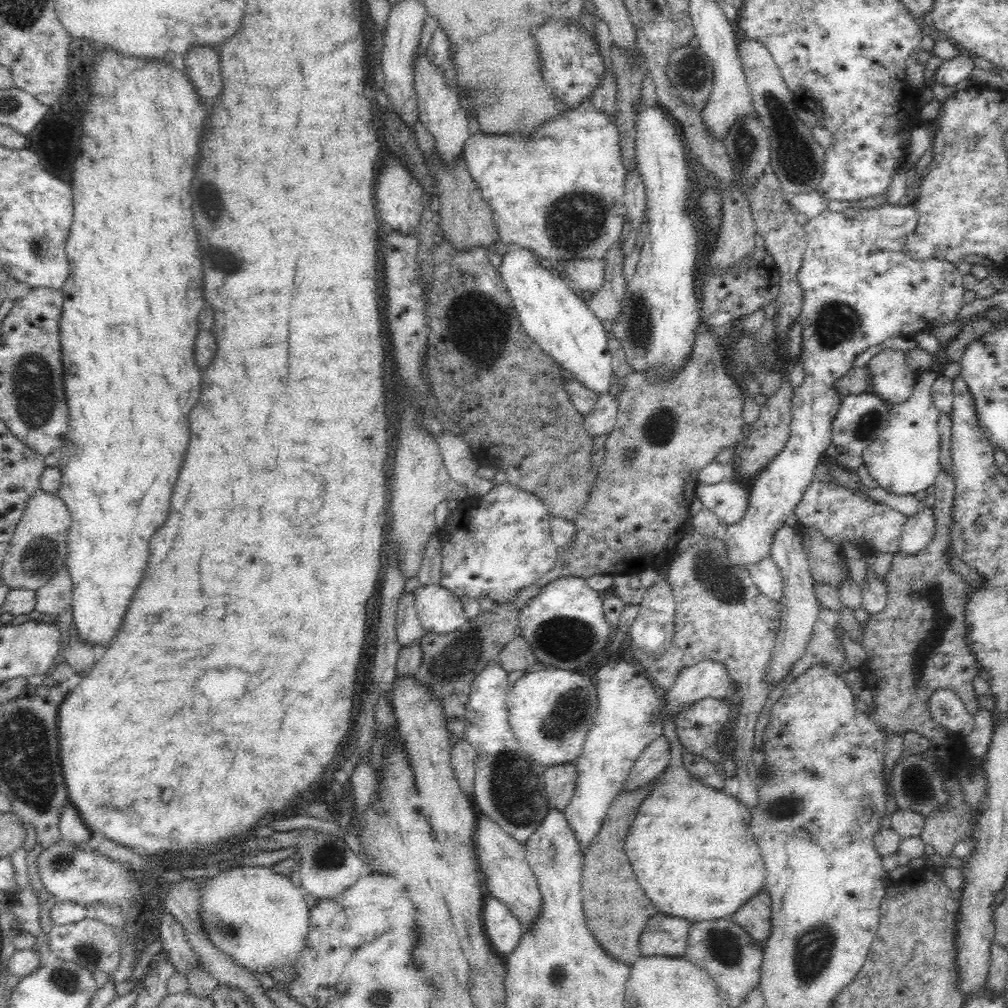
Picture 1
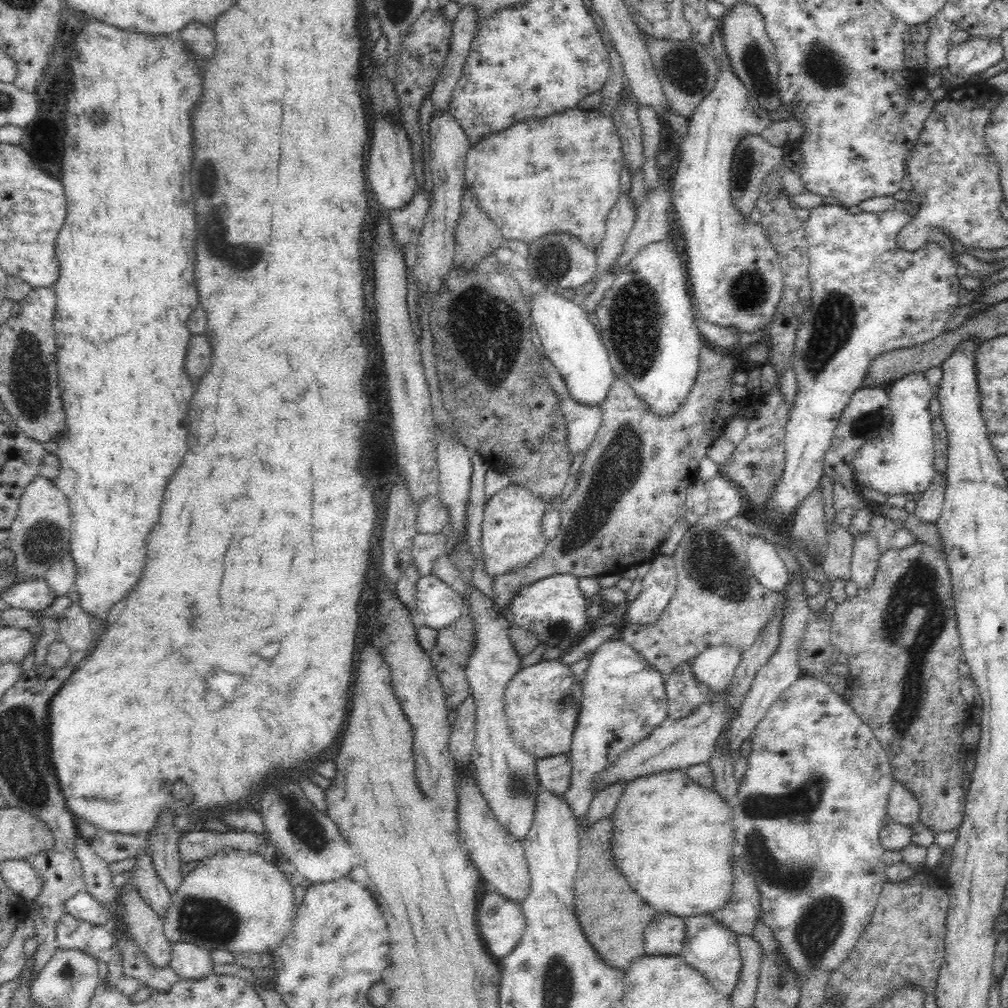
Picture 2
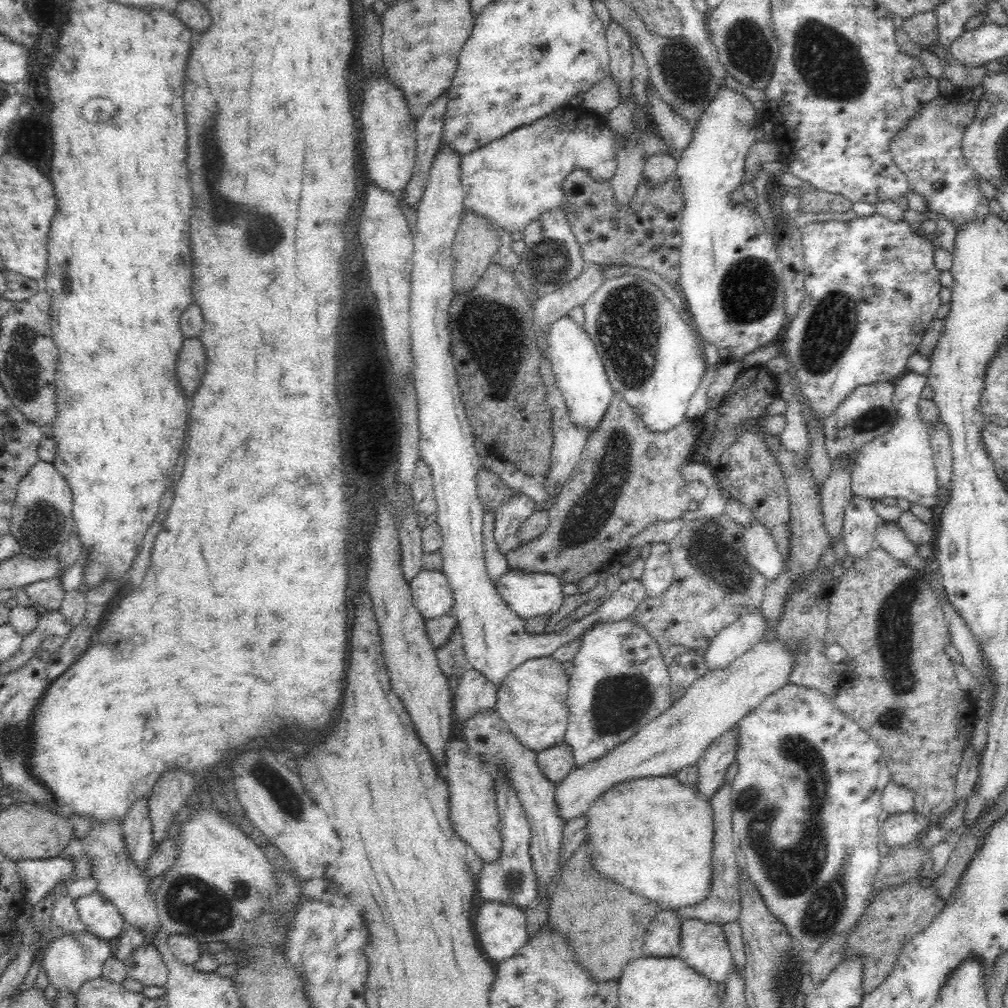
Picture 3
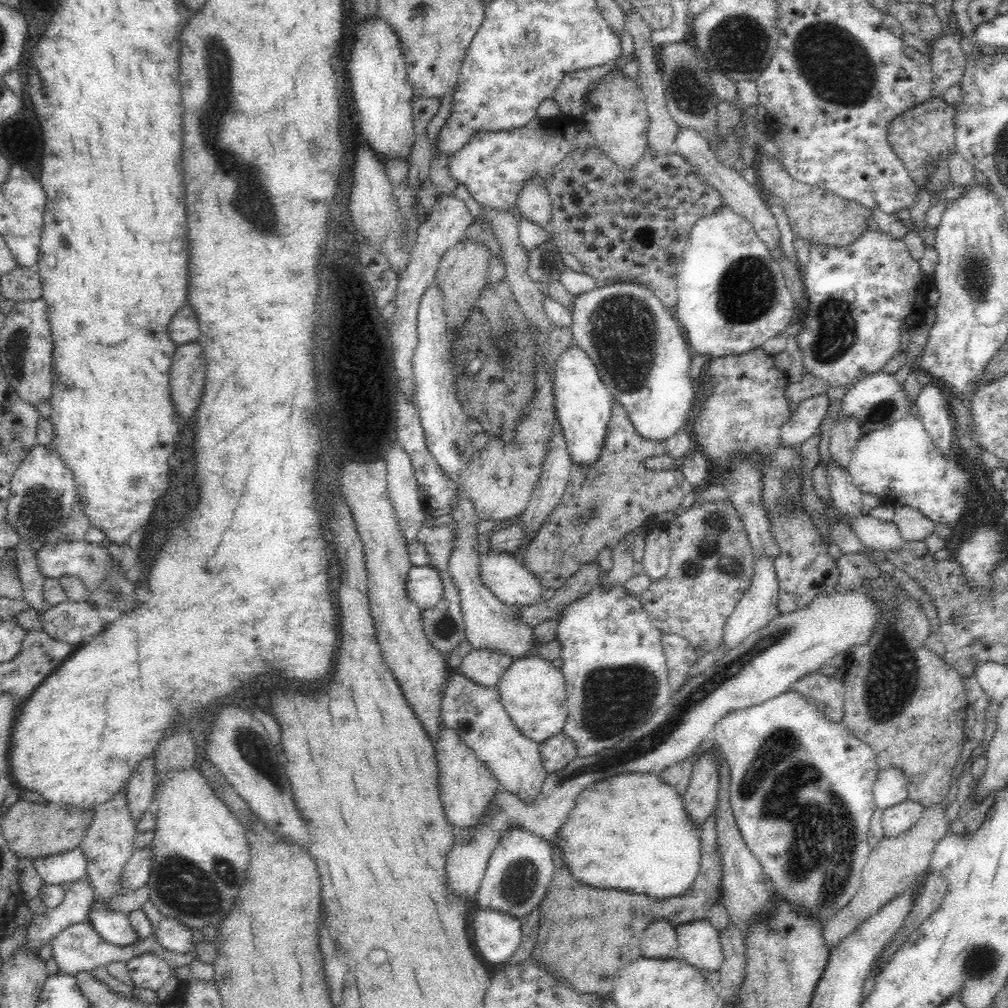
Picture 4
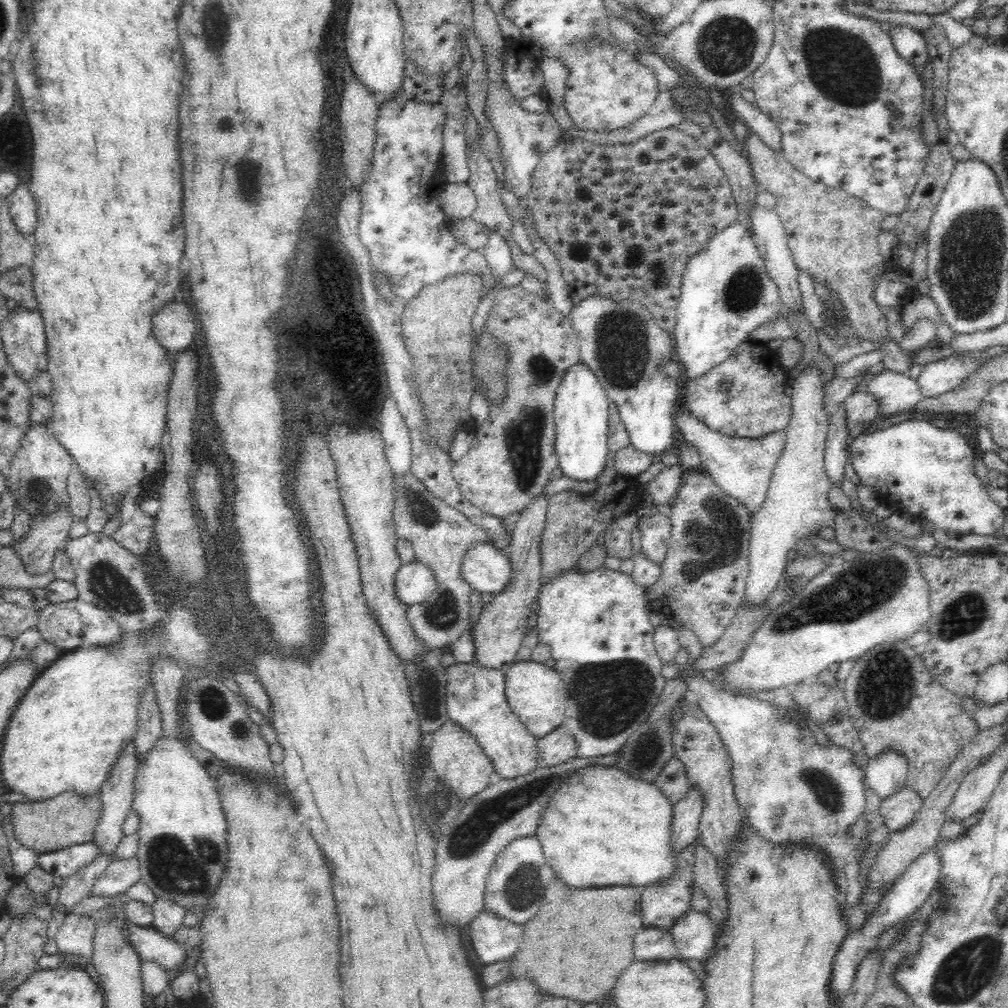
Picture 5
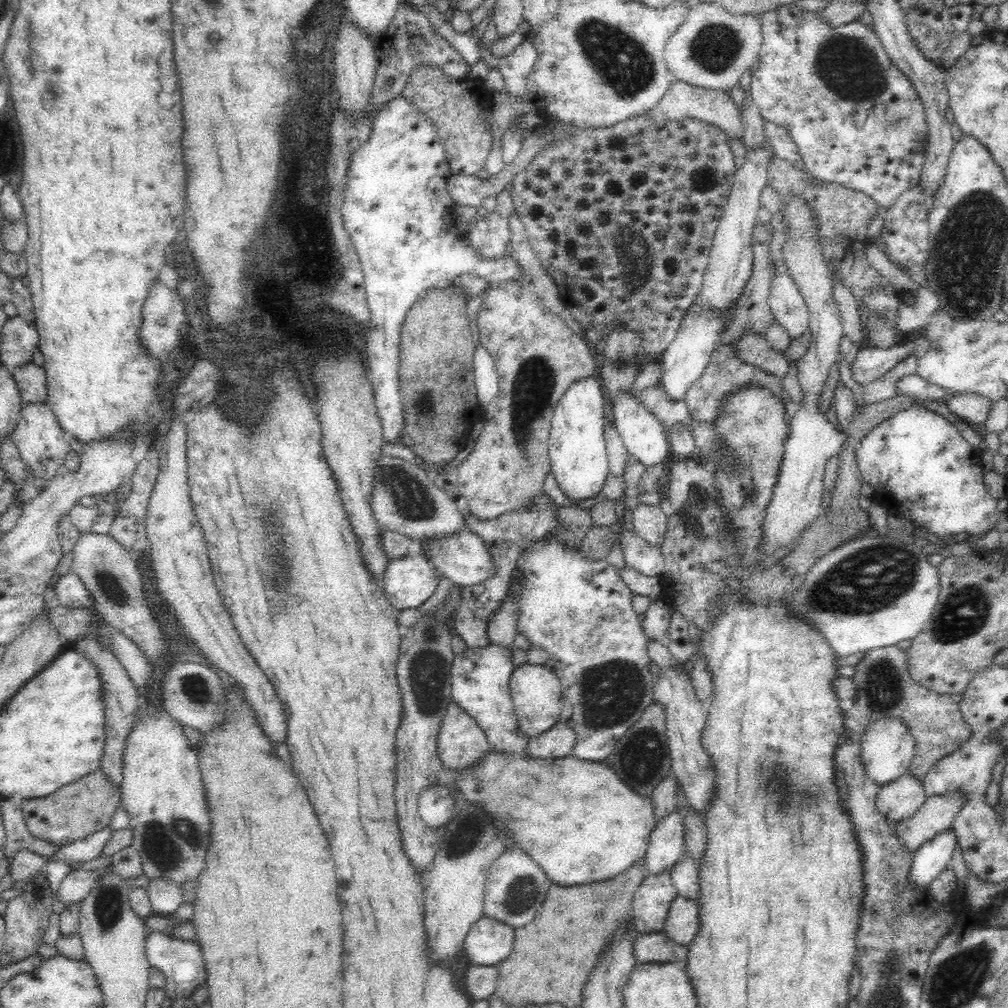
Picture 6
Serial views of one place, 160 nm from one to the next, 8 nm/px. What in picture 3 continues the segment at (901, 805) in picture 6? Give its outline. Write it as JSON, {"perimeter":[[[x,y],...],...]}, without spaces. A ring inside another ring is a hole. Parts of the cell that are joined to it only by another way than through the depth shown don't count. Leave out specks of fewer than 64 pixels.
{"perimeter":[[[912,810],[889,815],[879,824],[879,835],[881,841],[890,847],[902,846],[914,841],[929,826],[926,817]]]}

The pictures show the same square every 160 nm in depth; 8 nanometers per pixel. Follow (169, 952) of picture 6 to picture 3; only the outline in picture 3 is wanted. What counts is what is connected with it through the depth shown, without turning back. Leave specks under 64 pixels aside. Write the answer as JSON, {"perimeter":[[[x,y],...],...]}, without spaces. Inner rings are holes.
{"perimeter":[[[98,891],[74,899],[74,904],[91,935],[114,943],[126,927],[118,909]]]}

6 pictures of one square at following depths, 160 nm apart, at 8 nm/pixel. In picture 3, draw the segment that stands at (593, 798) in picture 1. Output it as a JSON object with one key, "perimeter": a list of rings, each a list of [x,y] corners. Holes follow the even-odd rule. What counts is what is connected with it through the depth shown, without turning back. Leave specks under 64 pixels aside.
{"perimeter":[[[628,618],[611,623],[598,623],[581,636],[581,645],[573,669],[569,672],[569,719],[565,743],[573,752],[575,767],[599,759],[634,736],[640,728],[669,709],[674,700],[670,695],[670,675],[664,663],[664,654],[650,633]]]}

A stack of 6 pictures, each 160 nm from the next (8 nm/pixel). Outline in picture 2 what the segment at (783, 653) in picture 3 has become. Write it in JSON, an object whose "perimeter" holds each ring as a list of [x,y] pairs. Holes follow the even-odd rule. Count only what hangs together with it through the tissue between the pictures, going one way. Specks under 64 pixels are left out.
{"perimeter":[[[723,692],[722,694],[714,695],[717,697],[715,703],[702,703],[690,716],[680,720],[674,720],[667,717],[659,727],[654,729],[654,732],[650,733],[650,736],[647,736],[644,740],[634,744],[632,748],[623,752],[615,760],[614,764],[608,765],[608,768],[605,768],[601,773],[597,774],[599,786],[603,789],[621,779],[631,781],[639,776],[660,772],[660,770],[672,770],[672,768],[682,768],[685,770],[688,766],[708,762],[709,758],[712,756],[712,750],[714,750],[716,738],[720,736],[724,724],[726,724],[728,718],[730,718],[730,711],[728,711],[728,707],[726,707],[726,703],[724,703]]]}

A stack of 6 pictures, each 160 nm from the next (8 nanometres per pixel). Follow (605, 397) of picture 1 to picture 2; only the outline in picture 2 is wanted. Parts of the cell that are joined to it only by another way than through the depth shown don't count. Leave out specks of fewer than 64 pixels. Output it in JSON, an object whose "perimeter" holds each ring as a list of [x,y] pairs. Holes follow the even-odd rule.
{"perimeter":[[[562,399],[559,403],[567,422],[569,455],[574,458],[580,452],[585,452],[595,439],[603,419],[602,407],[568,399]]]}

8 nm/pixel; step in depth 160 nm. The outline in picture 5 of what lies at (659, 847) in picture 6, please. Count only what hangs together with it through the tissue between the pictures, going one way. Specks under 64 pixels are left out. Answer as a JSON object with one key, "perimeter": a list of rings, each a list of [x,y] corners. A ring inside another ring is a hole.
{"perimeter":[[[690,786],[687,794],[679,802],[673,804],[671,848],[676,852],[692,844],[699,835],[703,806],[704,795],[695,786]]]}

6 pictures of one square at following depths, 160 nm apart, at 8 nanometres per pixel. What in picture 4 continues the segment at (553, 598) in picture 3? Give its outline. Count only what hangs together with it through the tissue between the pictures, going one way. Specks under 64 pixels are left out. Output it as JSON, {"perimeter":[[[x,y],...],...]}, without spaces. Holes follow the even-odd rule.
{"perimeter":[[[492,549],[480,559],[480,577],[502,602],[520,608],[540,601],[545,589],[540,578],[532,575],[512,553]]]}

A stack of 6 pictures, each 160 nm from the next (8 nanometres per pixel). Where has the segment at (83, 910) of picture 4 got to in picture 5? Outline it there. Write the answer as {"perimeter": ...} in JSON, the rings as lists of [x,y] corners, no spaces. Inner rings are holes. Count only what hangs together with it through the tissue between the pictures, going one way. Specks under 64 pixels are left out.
{"perimeter":[[[98,855],[88,866],[65,879],[64,885],[58,890],[57,904],[50,908],[50,920],[59,912],[64,913],[65,916],[72,913],[74,906],[92,895],[94,883],[114,858],[116,856]]]}

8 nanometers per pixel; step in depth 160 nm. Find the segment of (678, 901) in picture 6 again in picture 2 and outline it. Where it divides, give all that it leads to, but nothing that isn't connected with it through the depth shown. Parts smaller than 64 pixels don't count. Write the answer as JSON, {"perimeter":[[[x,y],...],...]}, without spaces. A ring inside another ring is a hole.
{"perimeter":[[[711,914],[685,917],[685,939],[681,952],[684,960],[700,971],[710,984],[726,999],[730,999],[740,980],[742,957],[738,946],[738,934],[718,922]]]}

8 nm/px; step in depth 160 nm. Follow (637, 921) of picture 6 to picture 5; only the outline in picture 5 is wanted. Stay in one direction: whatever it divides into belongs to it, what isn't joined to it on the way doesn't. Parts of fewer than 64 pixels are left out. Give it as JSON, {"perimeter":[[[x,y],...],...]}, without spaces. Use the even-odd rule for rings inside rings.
{"perimeter":[[[697,838],[692,844],[682,849],[677,856],[677,869],[667,881],[648,885],[645,887],[641,896],[640,906],[642,914],[642,922],[644,926],[652,926],[658,928],[669,929],[677,920],[686,916],[692,908],[691,894],[693,893],[695,884],[694,863],[695,863],[695,844]]]}

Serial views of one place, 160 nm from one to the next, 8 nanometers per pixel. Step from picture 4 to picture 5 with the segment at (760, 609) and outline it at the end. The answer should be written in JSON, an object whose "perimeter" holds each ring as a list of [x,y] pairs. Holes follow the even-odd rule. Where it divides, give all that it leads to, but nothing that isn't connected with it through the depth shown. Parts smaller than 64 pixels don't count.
{"perimeter":[[[809,368],[802,372],[789,383],[793,394],[791,397],[792,414],[785,428],[787,434],[786,444],[778,462],[774,474],[769,482],[769,487],[762,503],[761,509],[751,516],[751,538],[749,540],[749,573],[745,587],[745,594],[742,604],[746,609],[757,609],[763,607],[765,602],[772,596],[772,592],[778,588],[782,580],[784,568],[787,562],[787,554],[795,548],[797,540],[804,539],[811,535],[819,534],[825,529],[833,529],[836,526],[836,511],[833,505],[829,504],[827,492],[830,488],[830,481],[824,470],[824,442],[828,432],[828,415],[822,407],[824,398],[824,382],[820,376],[820,370]]]}

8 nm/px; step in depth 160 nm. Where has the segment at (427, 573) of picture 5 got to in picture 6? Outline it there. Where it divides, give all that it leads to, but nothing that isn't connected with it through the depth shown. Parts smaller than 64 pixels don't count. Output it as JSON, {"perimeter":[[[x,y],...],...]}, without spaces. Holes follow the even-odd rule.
{"perimeter":[[[418,552],[389,560],[384,573],[384,592],[398,610],[416,608],[428,600],[438,583],[431,561]]]}

